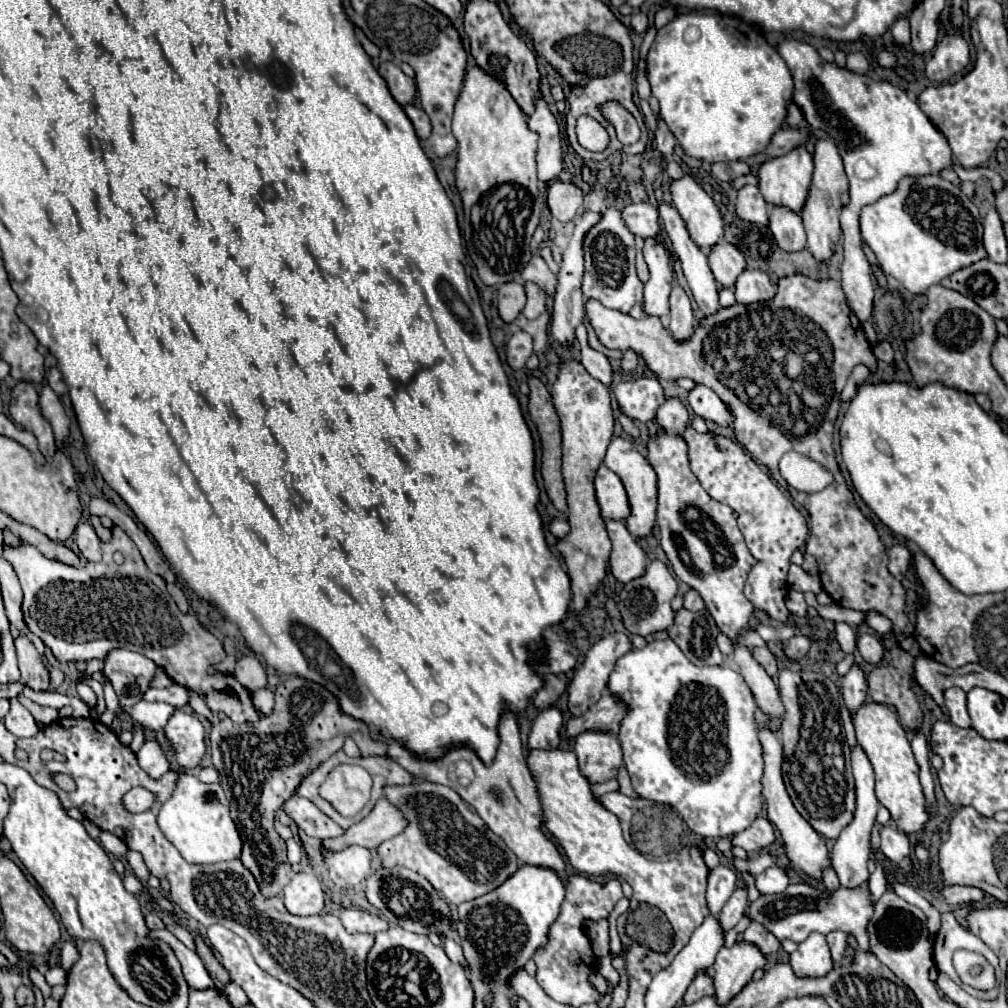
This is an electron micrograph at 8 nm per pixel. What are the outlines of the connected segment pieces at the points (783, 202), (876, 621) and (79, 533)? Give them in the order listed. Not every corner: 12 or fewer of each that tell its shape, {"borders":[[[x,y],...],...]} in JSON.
{"borders":[[[805,146],[759,168],[767,204],[801,212],[813,158]],[[877,612],[867,616],[869,624],[879,634],[893,632],[893,622]],[[89,522],[75,528],[75,544],[89,562],[101,560],[99,538]]]}

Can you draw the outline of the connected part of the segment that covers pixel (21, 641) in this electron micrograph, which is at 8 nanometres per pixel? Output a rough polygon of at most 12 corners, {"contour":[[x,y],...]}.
{"contour":[[25,636],[15,640],[23,684],[49,690],[49,670]]}

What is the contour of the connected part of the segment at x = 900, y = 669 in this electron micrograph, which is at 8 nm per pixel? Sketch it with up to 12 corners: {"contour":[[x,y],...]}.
{"contour":[[891,648],[889,666],[871,670],[869,694],[897,708],[905,730],[923,712],[913,682],[913,656]]}

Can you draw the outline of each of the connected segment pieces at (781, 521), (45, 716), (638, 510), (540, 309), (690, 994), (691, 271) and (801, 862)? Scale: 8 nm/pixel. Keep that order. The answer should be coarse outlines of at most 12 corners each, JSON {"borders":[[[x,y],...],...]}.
{"borders":[[[687,430],[691,470],[737,512],[757,560],[745,596],[789,620],[807,522],[747,452]],[[23,694],[17,700],[43,724],[59,720],[55,708],[41,708]],[[615,436],[605,464],[621,478],[629,532],[647,536],[657,512],[657,474],[631,440]],[[525,282],[523,314],[537,318],[545,312],[547,294],[535,282]],[[701,974],[687,988],[683,1004],[713,996],[711,974]],[[661,202],[659,214],[705,316],[721,308],[705,252],[689,240],[685,222]],[[765,728],[763,796],[793,868],[821,878],[825,842],[795,810],[781,776],[781,740]]]}

